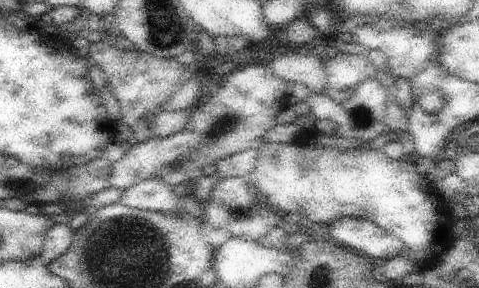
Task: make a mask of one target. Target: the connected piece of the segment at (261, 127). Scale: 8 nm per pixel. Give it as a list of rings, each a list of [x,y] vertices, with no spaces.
[[[268,60],[232,71],[222,89],[218,89],[206,105],[196,105],[191,111],[190,121],[180,133],[165,138],[151,136],[148,141],[140,143],[132,141],[127,147],[127,154],[113,164],[109,185],[125,192],[150,178],[162,180],[172,187],[192,184],[215,168],[219,161],[261,141],[277,123],[278,116],[288,103],[287,81],[270,69]]]

